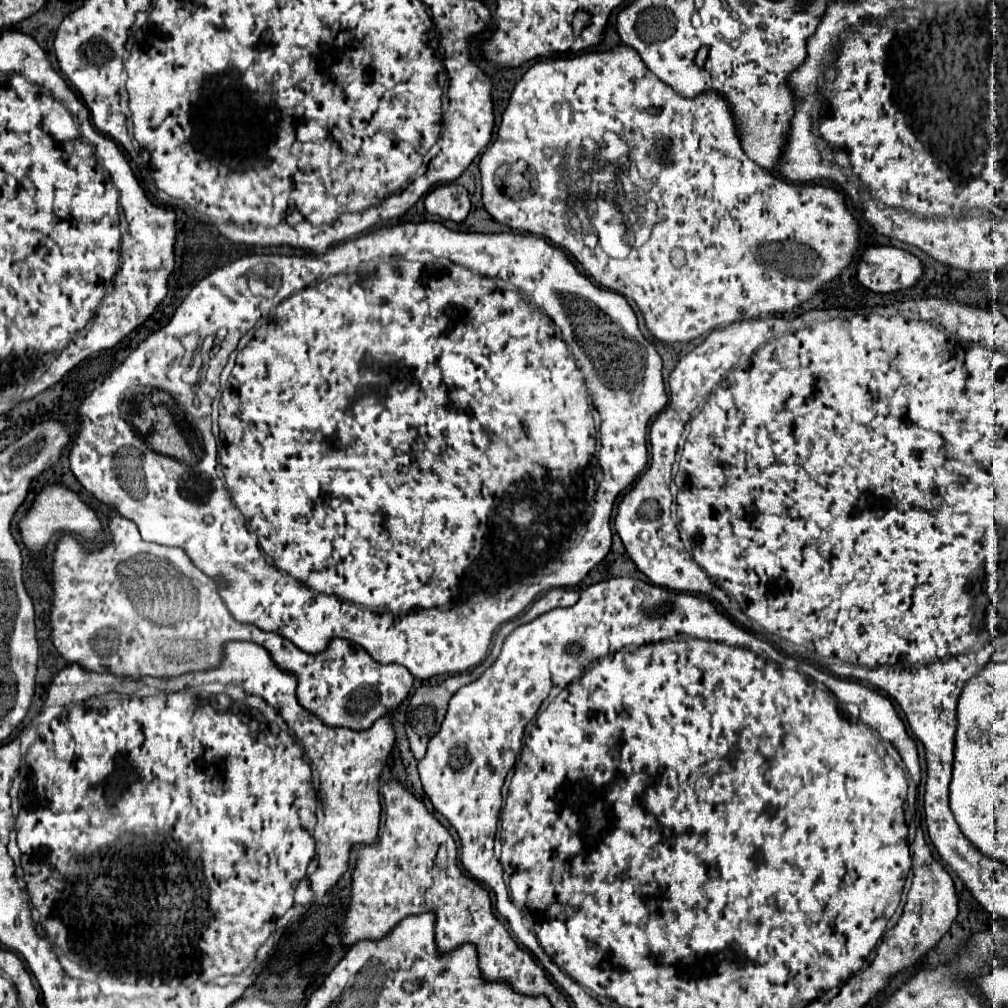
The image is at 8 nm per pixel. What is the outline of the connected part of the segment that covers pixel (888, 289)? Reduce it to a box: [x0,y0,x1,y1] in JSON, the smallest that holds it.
[855,245,923,293]

